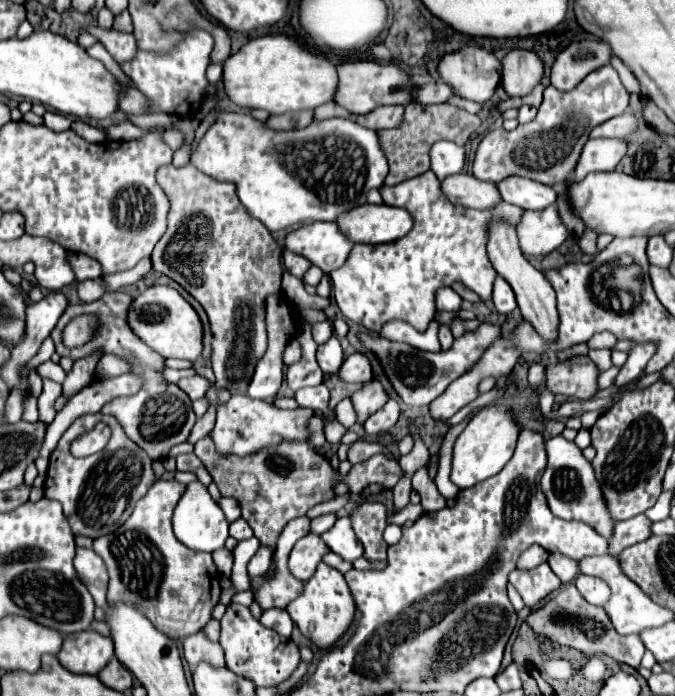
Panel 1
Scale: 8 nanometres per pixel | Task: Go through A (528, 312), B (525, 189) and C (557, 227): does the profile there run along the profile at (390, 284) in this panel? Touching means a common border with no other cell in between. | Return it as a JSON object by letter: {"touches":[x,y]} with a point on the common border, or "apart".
{"A":{"touches":[487,242]},"B":{"touches":[513,204]},"C":{"touches":[521,219]}}

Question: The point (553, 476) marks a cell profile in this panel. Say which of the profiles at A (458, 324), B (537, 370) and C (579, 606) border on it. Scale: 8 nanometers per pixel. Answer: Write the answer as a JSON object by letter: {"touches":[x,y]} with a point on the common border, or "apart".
{"A":"apart","B":"apart","C":"apart"}

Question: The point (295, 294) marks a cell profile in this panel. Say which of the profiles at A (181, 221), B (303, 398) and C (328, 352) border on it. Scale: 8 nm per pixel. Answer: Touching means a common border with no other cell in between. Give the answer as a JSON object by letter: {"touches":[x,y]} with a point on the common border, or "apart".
{"A":{"touches":[281,281]},"B":"apart","C":"apart"}

